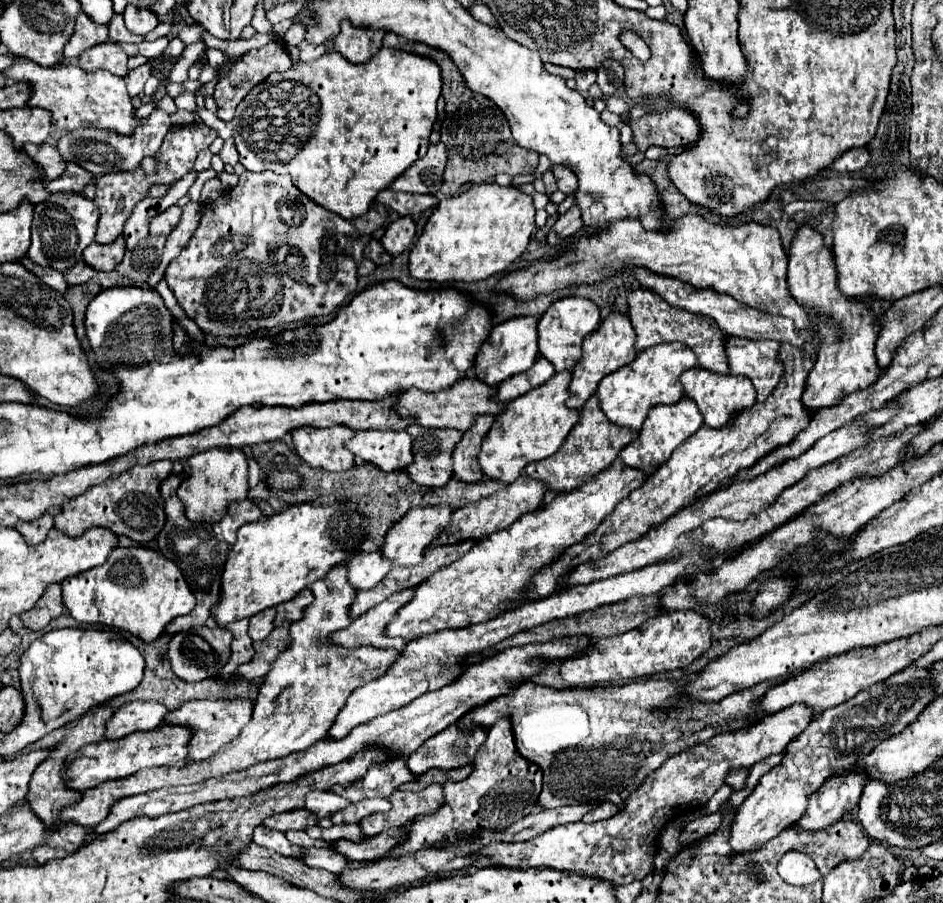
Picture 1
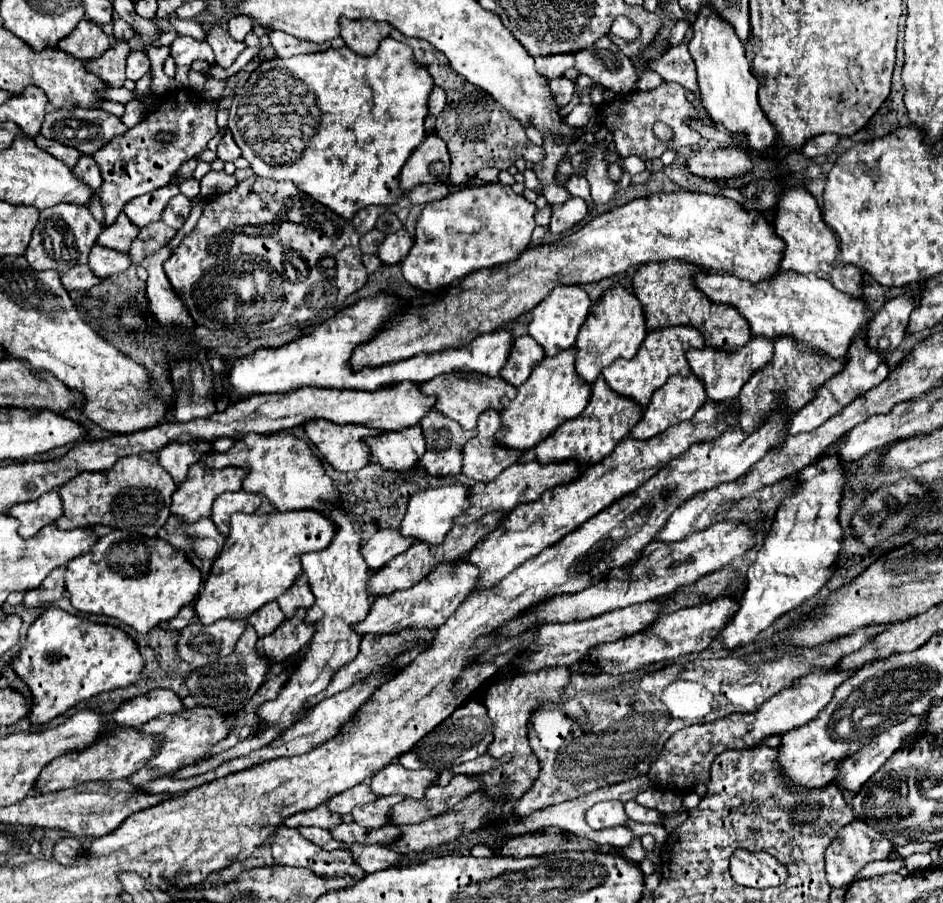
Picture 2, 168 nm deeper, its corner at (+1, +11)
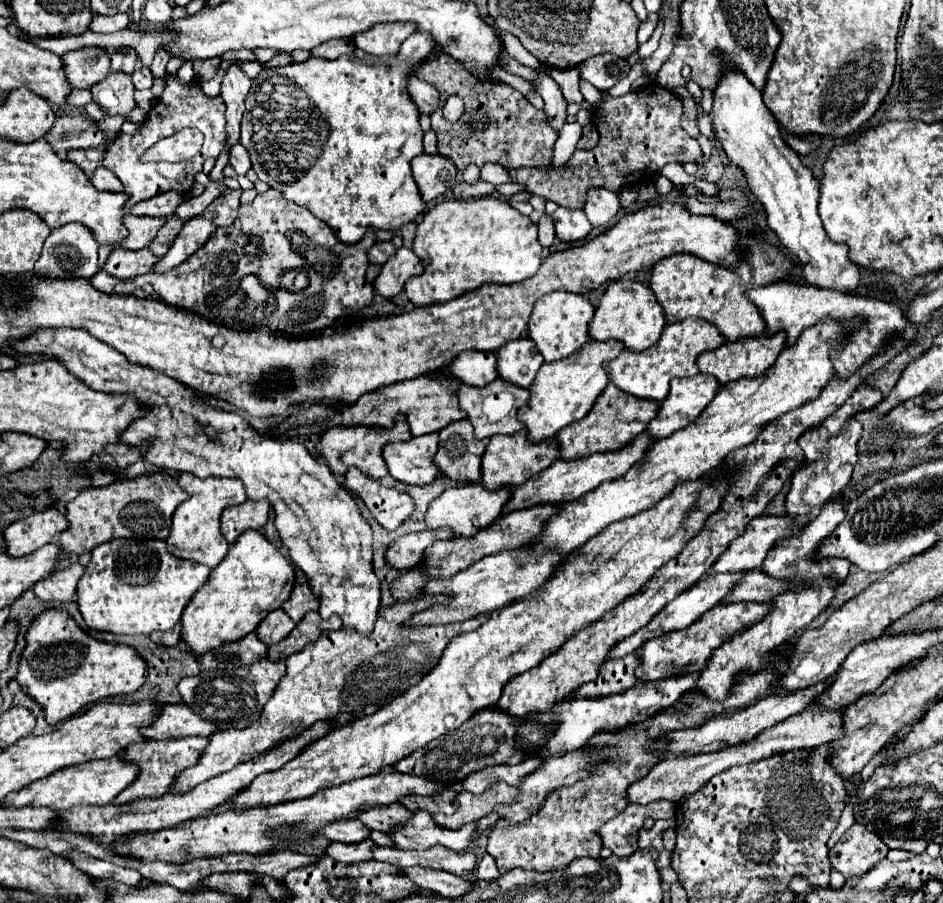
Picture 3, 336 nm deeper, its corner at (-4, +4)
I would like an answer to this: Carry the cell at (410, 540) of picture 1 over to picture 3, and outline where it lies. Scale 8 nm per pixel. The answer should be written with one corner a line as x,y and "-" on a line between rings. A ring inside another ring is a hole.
468,483
460,487
446,489
438,499
434,499
426,513
426,523
430,529
448,525
454,529
454,535
472,537
478,531
490,527
496,519
504,515
504,505
510,501
514,487
498,487
498,491
490,491
488,487
482,487
482,483

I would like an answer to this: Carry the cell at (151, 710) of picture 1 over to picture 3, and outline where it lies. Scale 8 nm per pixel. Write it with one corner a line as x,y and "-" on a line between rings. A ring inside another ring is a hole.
164,705
154,725
144,727
146,739
180,739
180,737
210,737
218,731
214,723
200,719
186,705

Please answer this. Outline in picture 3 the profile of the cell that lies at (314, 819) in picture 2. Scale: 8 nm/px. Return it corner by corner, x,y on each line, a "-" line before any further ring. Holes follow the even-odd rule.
358,819
330,823
322,829
322,835
326,835
332,841
340,841
340,843
360,843
360,841
368,839
370,833
372,833
372,829
368,829

